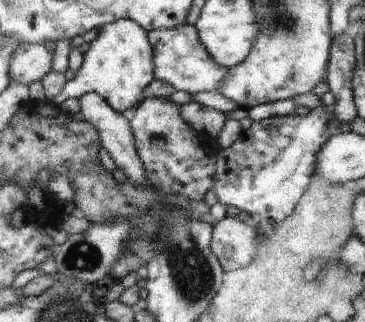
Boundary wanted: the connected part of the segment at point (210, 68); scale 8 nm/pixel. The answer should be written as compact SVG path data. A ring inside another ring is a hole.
M185 23L181 27L158 29L149 32L150 43L154 47L155 76L163 83L169 83L178 91L185 93L216 92L221 93L226 85L229 67L223 67L203 47L202 39L194 24Z

